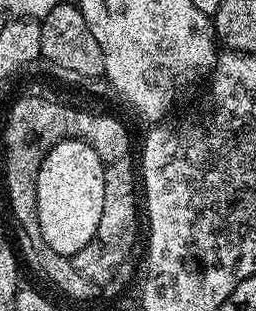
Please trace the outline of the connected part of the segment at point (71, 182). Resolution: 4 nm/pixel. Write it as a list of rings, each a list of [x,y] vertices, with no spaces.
[[[68,140],[56,144],[56,148],[48,152],[44,164],[40,164],[36,184],[40,232],[48,248],[72,256],[96,235],[103,211],[105,170],[100,156],[92,152],[87,142]]]

